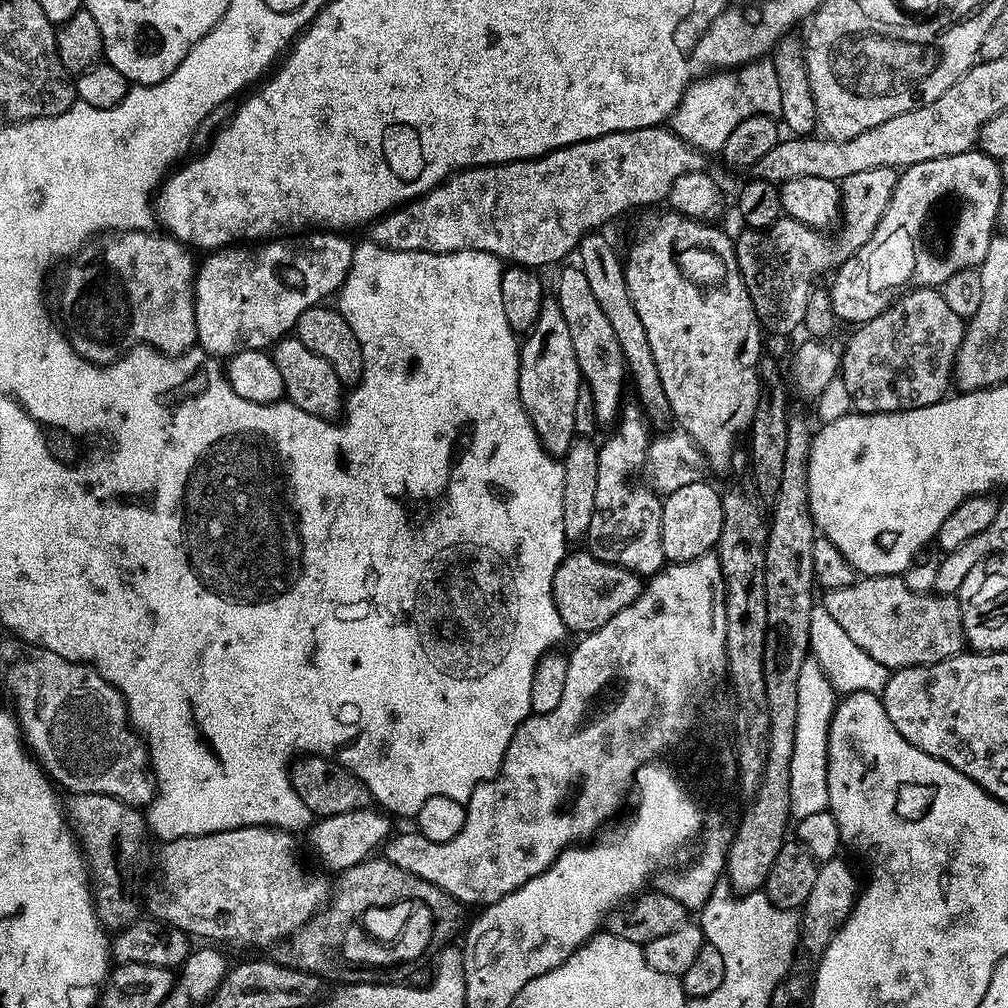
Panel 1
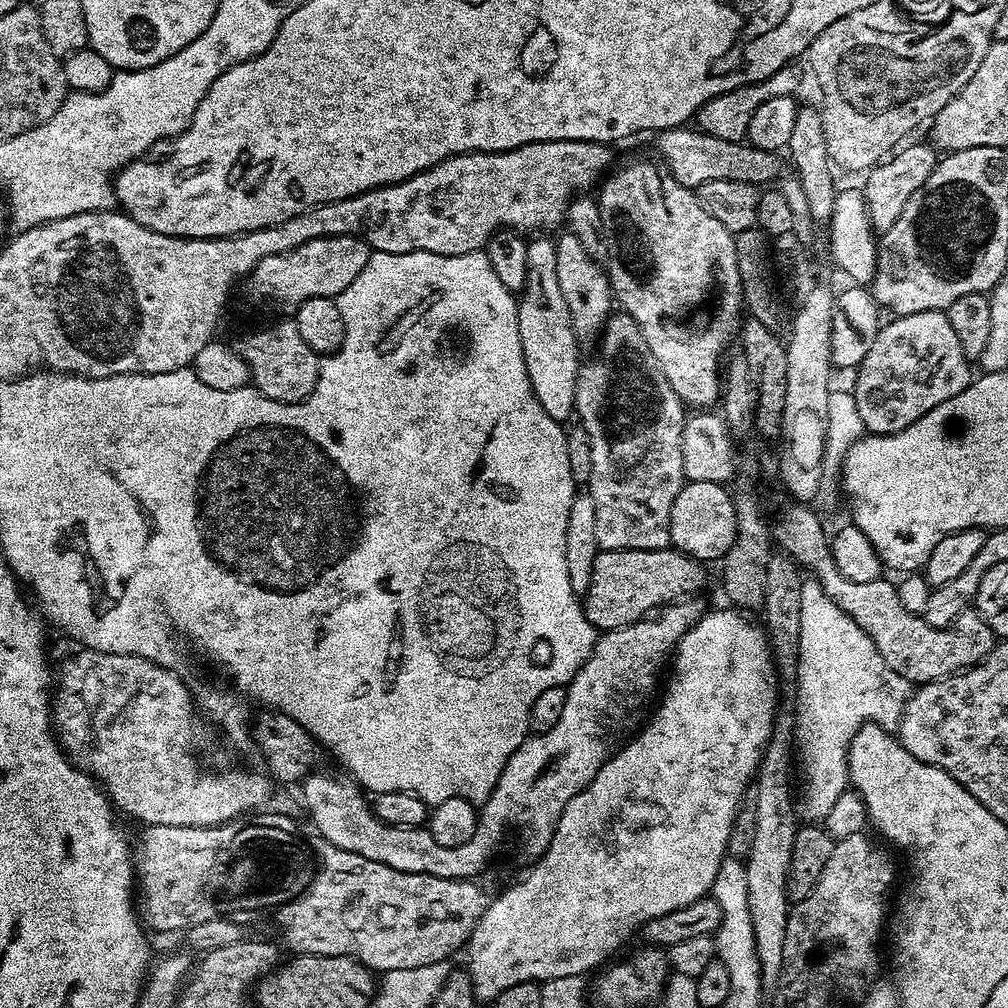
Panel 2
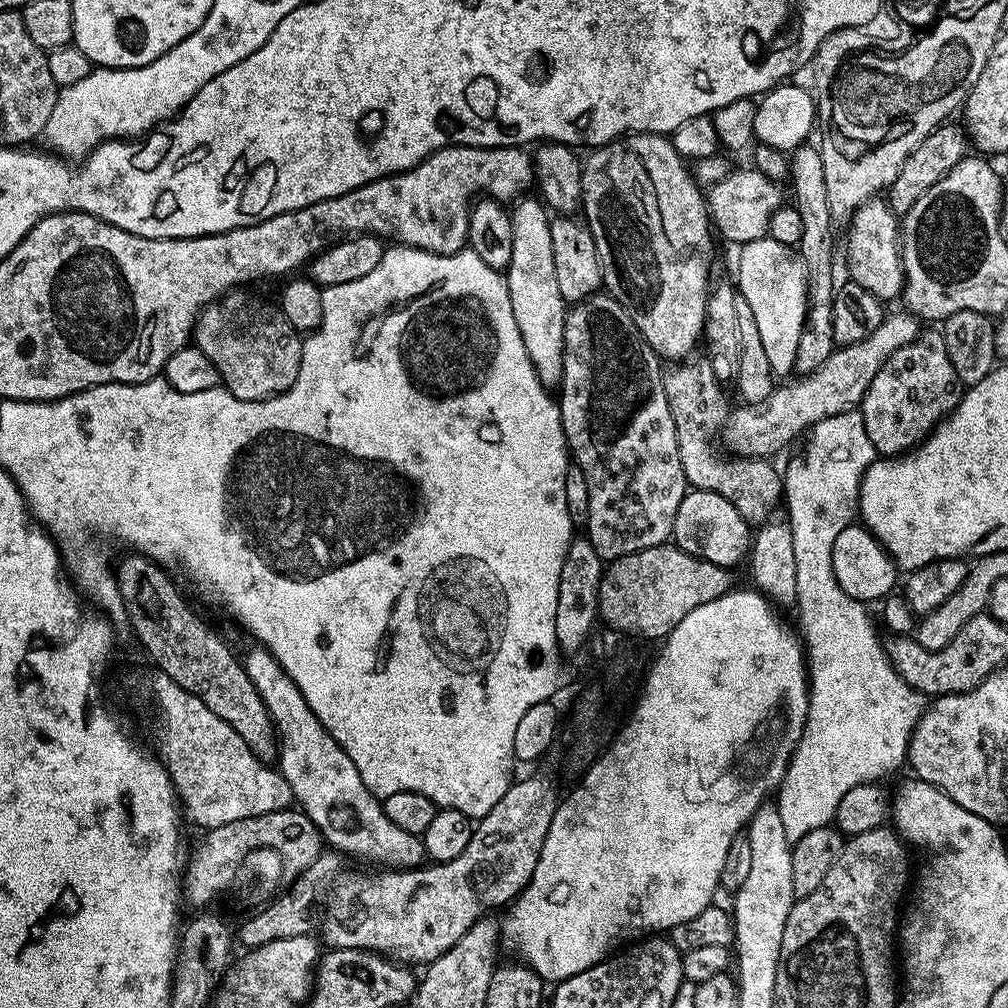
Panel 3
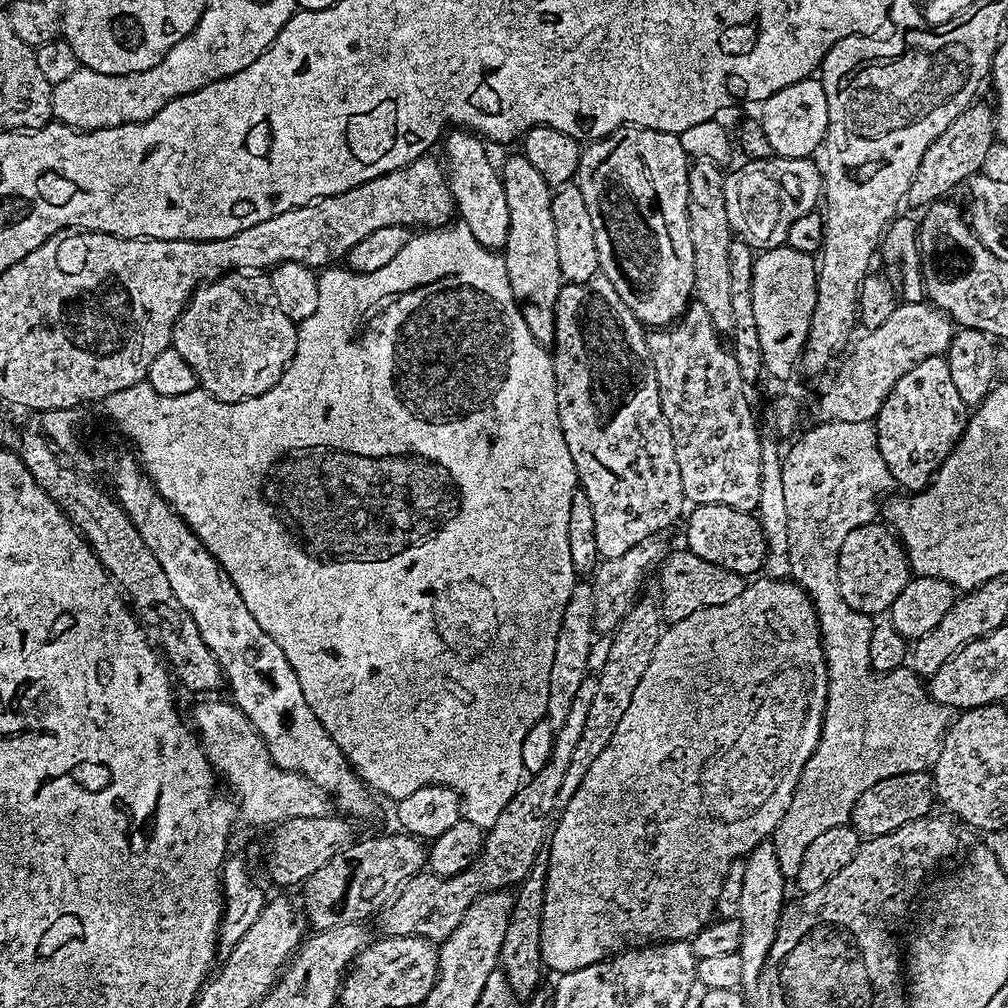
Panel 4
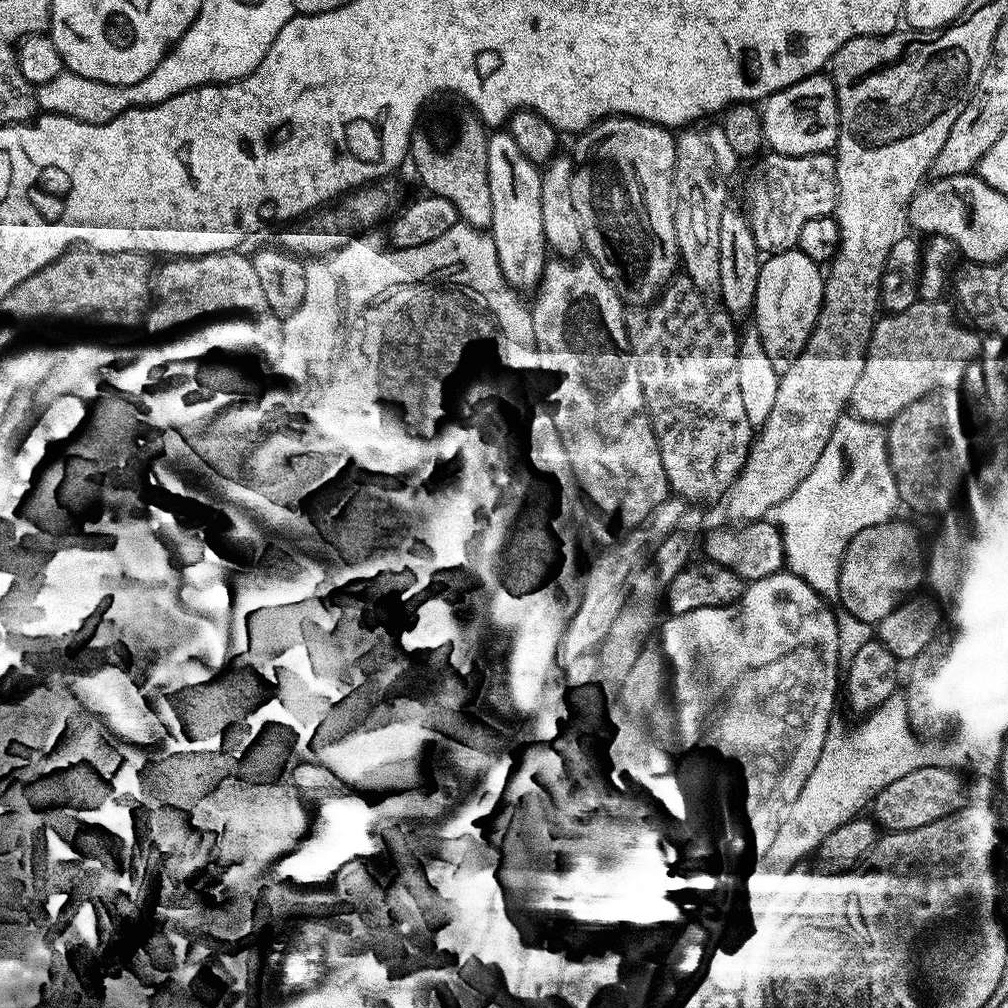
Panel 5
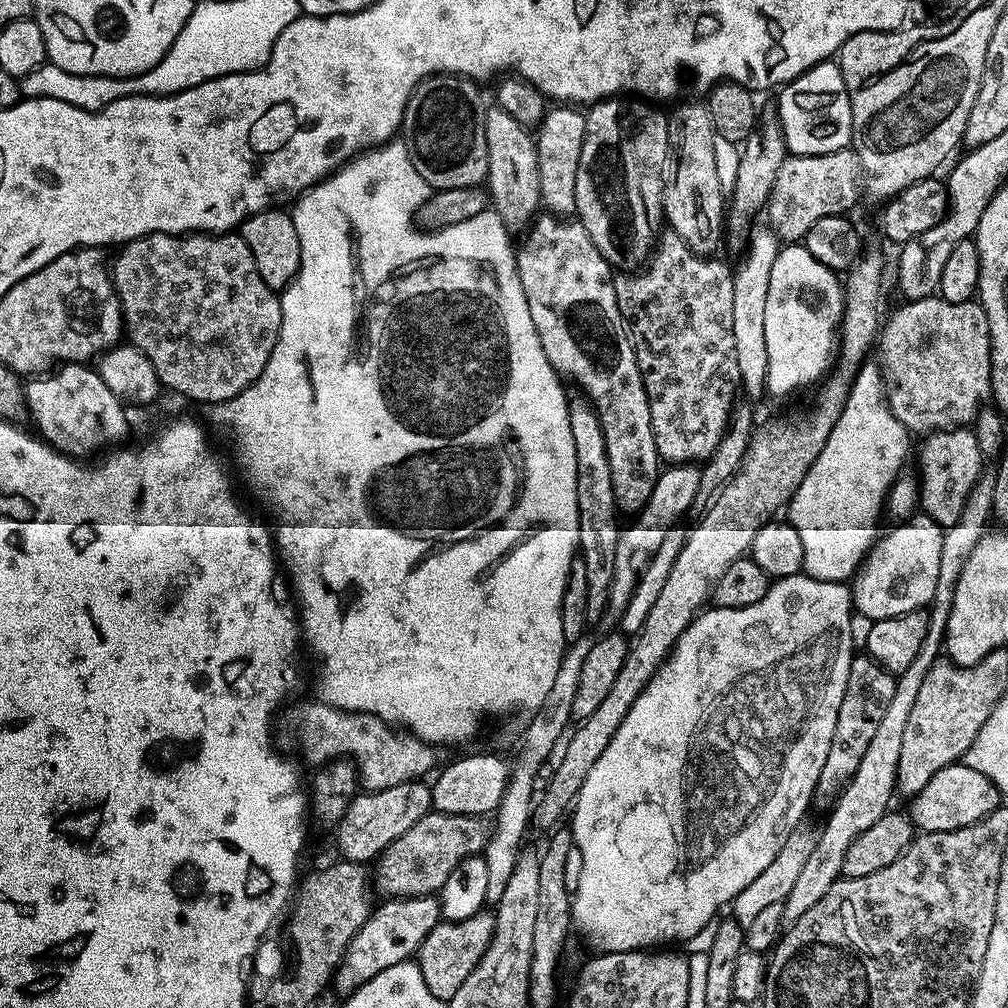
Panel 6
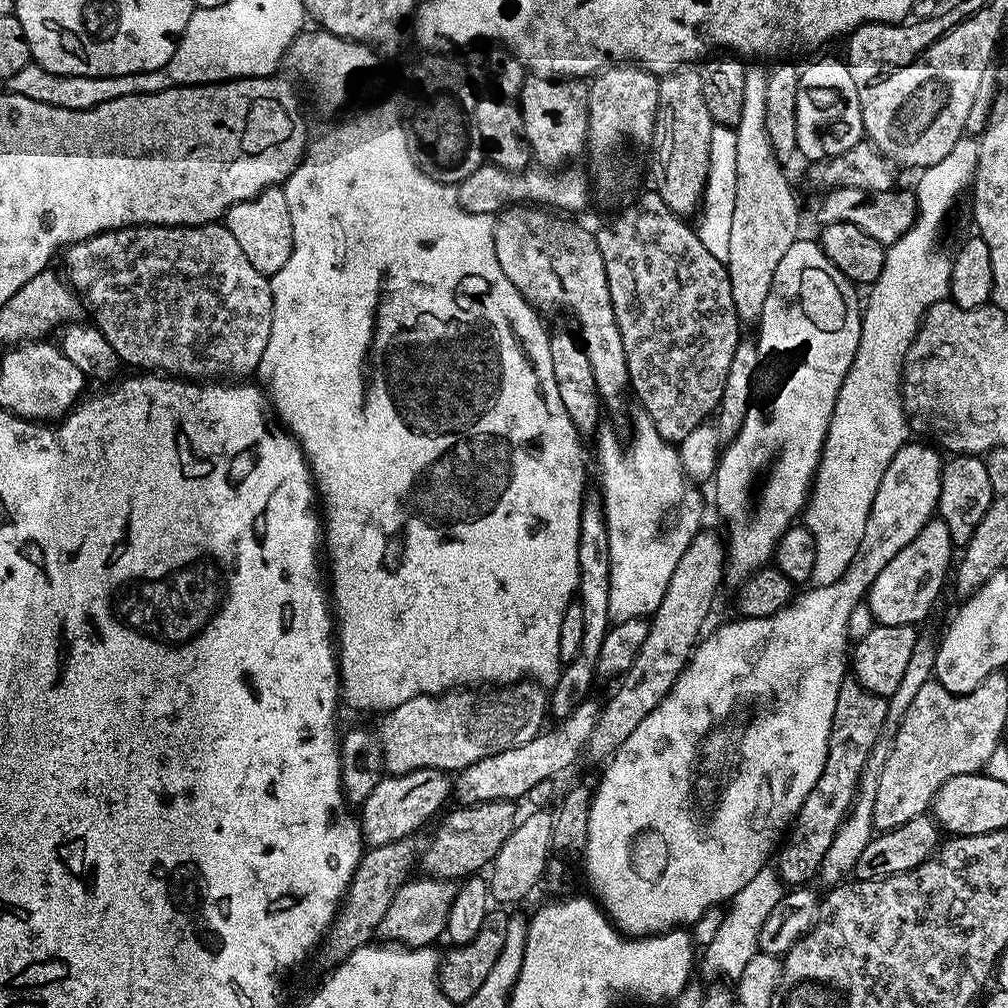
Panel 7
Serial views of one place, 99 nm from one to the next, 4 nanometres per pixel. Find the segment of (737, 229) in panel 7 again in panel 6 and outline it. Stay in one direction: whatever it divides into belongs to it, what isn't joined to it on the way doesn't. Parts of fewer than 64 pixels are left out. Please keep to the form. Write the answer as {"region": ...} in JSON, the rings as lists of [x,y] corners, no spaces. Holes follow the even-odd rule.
{"region":[[[757,227],[748,237],[740,265],[734,268],[734,351],[738,357],[740,388],[749,401],[765,399],[768,390],[766,366],[766,293],[770,291],[770,269],[782,244],[771,227]]]}

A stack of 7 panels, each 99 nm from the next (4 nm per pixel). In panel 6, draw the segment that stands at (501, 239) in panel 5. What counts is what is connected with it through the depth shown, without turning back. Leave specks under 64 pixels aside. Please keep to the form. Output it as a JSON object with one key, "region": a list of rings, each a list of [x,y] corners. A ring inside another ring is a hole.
{"region":[[[495,106],[485,111],[484,129],[488,151],[486,191],[491,207],[502,217],[509,229],[523,229],[541,207],[538,190],[538,154],[533,133],[514,122],[514,118],[506,114],[506,110]]]}

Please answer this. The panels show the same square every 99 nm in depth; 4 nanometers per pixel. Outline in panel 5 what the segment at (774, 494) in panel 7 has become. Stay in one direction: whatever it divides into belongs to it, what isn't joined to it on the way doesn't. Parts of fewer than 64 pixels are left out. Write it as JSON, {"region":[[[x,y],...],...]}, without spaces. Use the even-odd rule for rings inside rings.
{"region":[[[798,250],[769,255],[761,263],[754,305],[754,327],[759,330],[762,342],[772,357],[781,358],[780,356],[785,356],[785,358],[791,358],[806,346],[824,301],[825,279],[826,276],[821,265],[814,263],[810,258],[806,258],[806,254],[802,254]]]}

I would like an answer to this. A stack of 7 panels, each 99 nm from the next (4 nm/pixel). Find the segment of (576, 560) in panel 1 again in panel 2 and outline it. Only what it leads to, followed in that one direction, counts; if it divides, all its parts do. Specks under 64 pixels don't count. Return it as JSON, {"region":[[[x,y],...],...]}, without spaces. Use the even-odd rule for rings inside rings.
{"region":[[[669,546],[658,550],[603,550],[597,551],[594,558],[592,573],[588,579],[588,590],[582,596],[582,611],[597,630],[621,628],[632,624],[635,620],[642,620],[645,616],[655,613],[666,604],[685,599],[695,588],[704,584],[705,565],[699,560],[685,556]]]}

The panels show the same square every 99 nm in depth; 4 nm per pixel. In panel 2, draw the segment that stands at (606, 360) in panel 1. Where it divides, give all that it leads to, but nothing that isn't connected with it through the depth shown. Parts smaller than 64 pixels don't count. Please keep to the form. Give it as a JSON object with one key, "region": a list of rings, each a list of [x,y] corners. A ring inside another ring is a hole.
{"region":[[[563,234],[564,236],[555,237],[556,257],[558,258],[558,287],[562,290],[562,298],[566,302],[566,310],[570,314],[572,329],[577,341],[595,341],[600,333],[604,331],[604,324],[608,321],[610,313],[614,308],[614,297],[612,288],[608,284],[608,277],[605,269],[600,268],[592,261],[588,254],[589,249],[580,243],[580,237],[575,234]]]}

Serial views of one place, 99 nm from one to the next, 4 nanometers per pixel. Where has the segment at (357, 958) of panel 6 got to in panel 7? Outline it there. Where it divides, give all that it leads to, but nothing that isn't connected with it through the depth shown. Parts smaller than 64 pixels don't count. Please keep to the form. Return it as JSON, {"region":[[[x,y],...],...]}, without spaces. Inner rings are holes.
{"region":[[[432,876],[416,879],[410,878],[398,890],[398,894],[394,894],[394,902],[390,902],[380,923],[378,936],[381,941],[406,948],[426,948],[435,945],[435,940],[445,935],[450,906],[454,906],[457,881],[435,880]]]}

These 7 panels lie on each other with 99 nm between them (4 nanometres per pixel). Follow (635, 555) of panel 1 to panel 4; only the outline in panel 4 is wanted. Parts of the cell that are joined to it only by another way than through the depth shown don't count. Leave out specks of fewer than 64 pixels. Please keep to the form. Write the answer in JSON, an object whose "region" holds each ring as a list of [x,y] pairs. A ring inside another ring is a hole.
{"region":[[[602,274],[581,284],[561,283],[554,318],[556,321],[554,322],[554,338],[550,345],[550,355],[556,379],[558,418],[562,426],[562,434],[566,438],[570,458],[576,467],[579,487],[584,490],[586,497],[590,498],[590,510],[594,510],[594,542],[598,542],[598,557],[606,560],[622,558],[622,554],[626,554],[626,550],[634,550],[647,540],[659,537],[661,535],[659,532],[666,531],[679,518],[680,511],[682,511],[682,516],[686,508],[684,491],[682,490],[682,474],[678,474],[678,458],[674,458],[674,442],[670,438],[670,426],[662,414],[658,382],[652,372],[652,359],[648,353],[646,328],[629,310],[626,302],[622,302],[622,298],[618,298],[618,290],[614,290],[614,286],[610,286],[610,282]]]}

